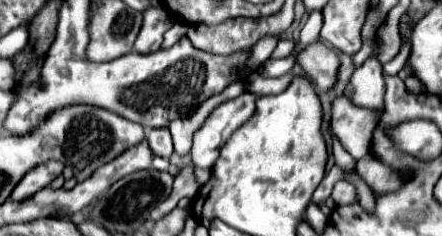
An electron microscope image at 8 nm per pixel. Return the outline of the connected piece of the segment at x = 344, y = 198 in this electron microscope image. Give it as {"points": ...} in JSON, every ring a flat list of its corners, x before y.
{"points":[[341,180,333,186,333,192,331,192,331,198,335,200,335,204,353,204,357,202,357,192,355,192,355,186]]}

